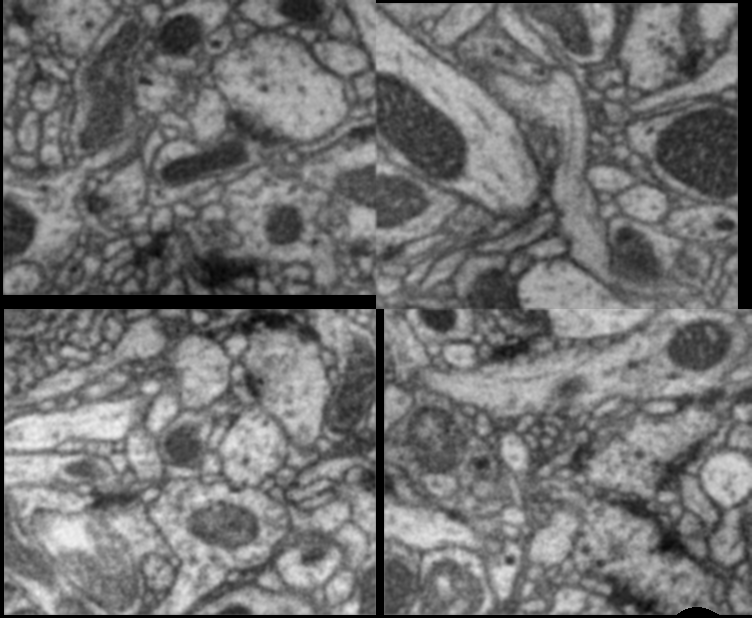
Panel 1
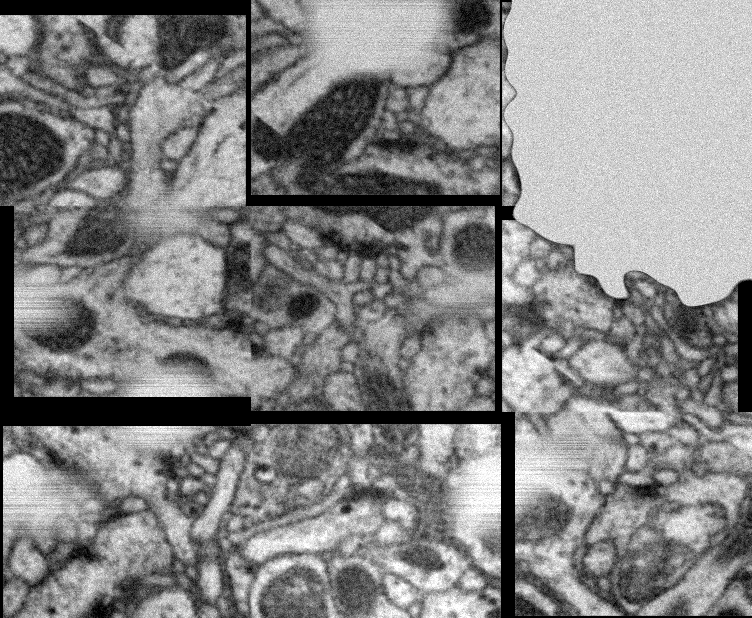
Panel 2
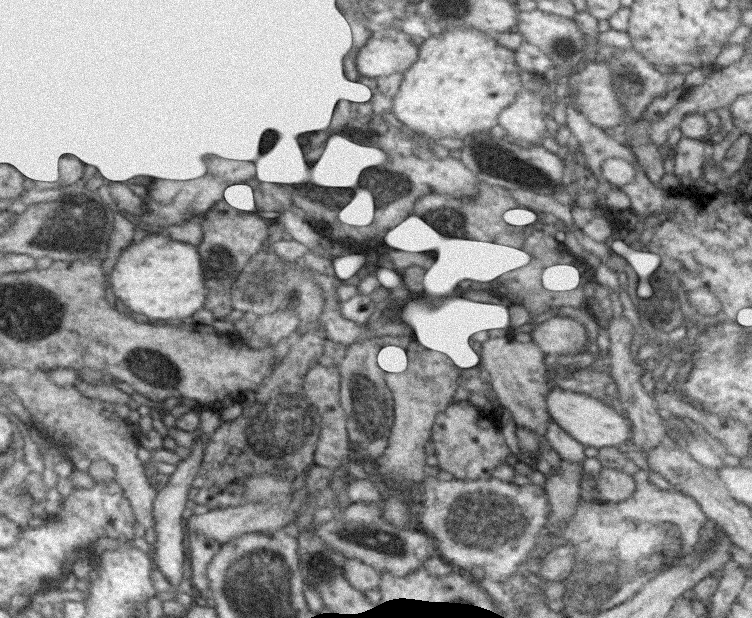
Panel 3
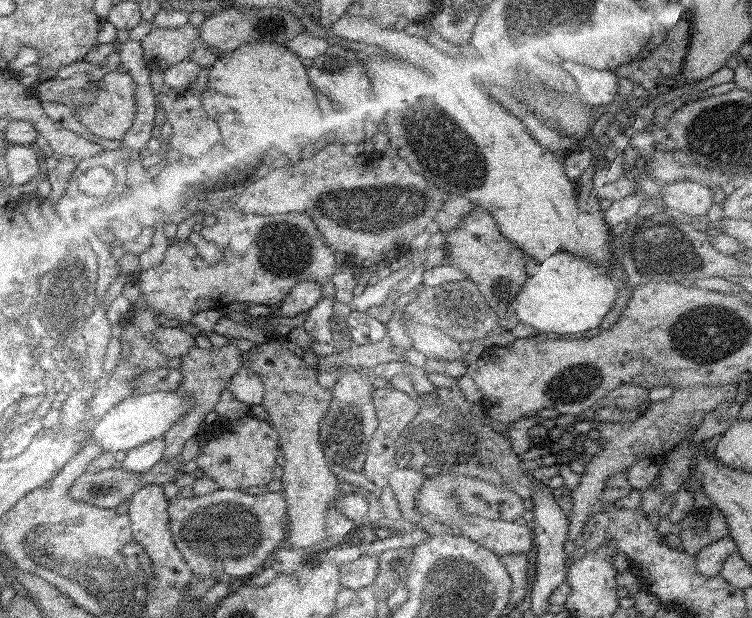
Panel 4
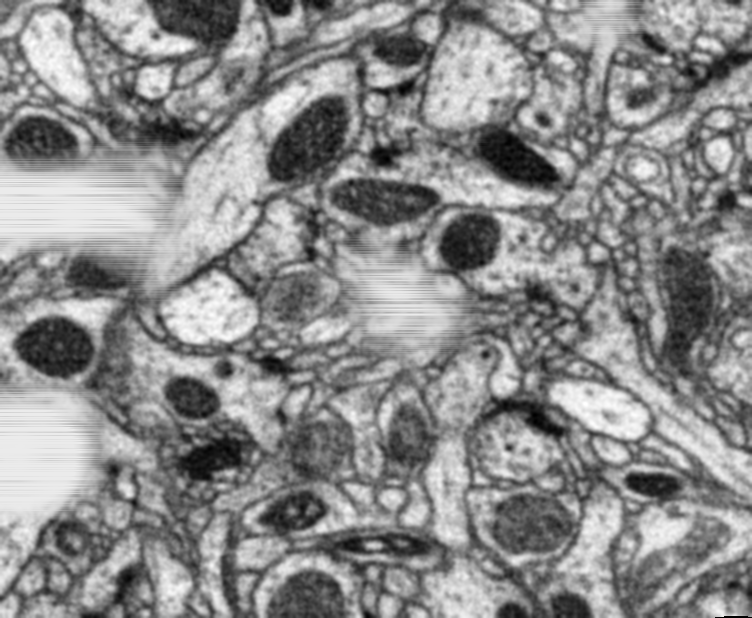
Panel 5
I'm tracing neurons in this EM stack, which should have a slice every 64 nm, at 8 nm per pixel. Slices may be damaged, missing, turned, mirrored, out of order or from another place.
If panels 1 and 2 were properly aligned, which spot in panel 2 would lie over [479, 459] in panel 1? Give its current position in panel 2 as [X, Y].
[265, 465]

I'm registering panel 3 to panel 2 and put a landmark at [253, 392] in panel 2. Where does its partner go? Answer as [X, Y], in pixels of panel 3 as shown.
[236, 382]

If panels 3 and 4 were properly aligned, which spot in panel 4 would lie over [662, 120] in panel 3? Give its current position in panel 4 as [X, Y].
[55, 127]

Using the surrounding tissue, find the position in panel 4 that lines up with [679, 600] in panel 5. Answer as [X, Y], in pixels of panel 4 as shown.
[74, 607]

